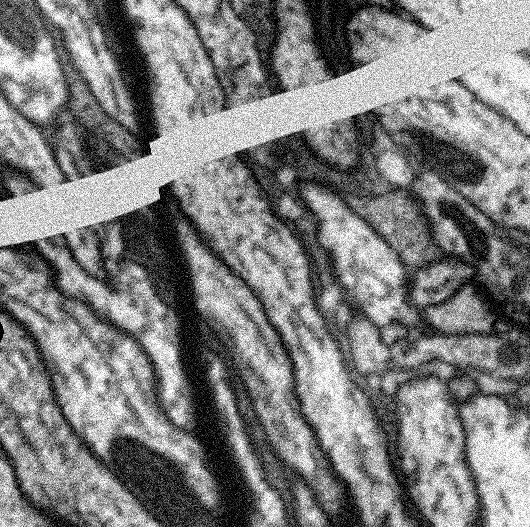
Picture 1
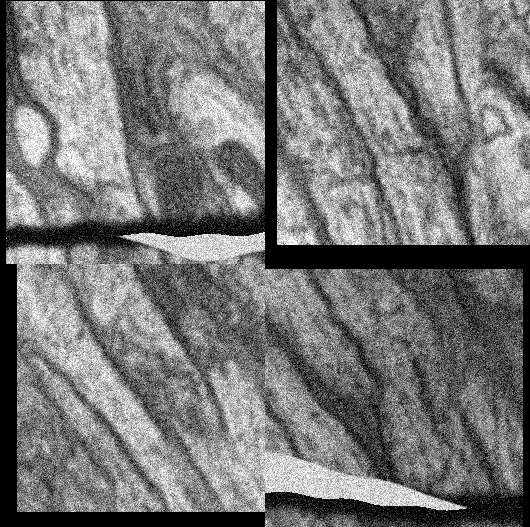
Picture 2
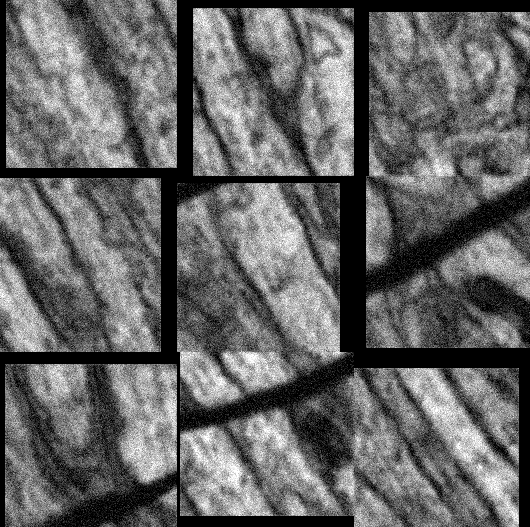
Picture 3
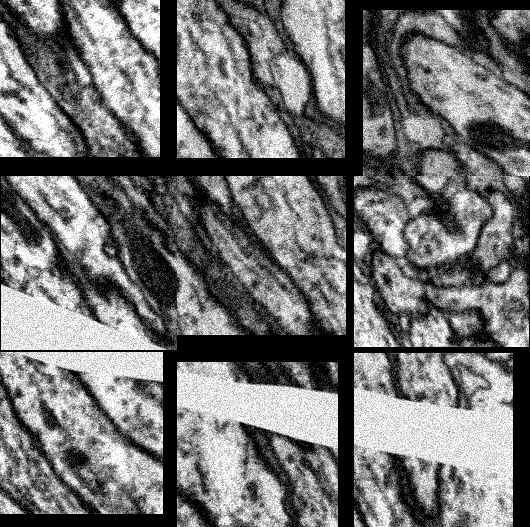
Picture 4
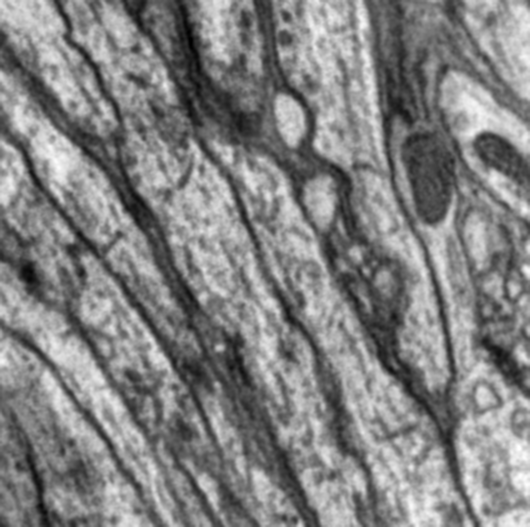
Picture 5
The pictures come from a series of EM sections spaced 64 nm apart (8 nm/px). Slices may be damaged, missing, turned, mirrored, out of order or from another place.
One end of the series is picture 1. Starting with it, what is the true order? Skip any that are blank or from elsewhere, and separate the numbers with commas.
1, 4, 3, 2, 5

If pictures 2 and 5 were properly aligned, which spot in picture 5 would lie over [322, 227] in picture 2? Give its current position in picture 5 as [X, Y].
[313, 518]

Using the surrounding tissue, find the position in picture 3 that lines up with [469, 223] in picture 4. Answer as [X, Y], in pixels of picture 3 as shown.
[472, 75]

